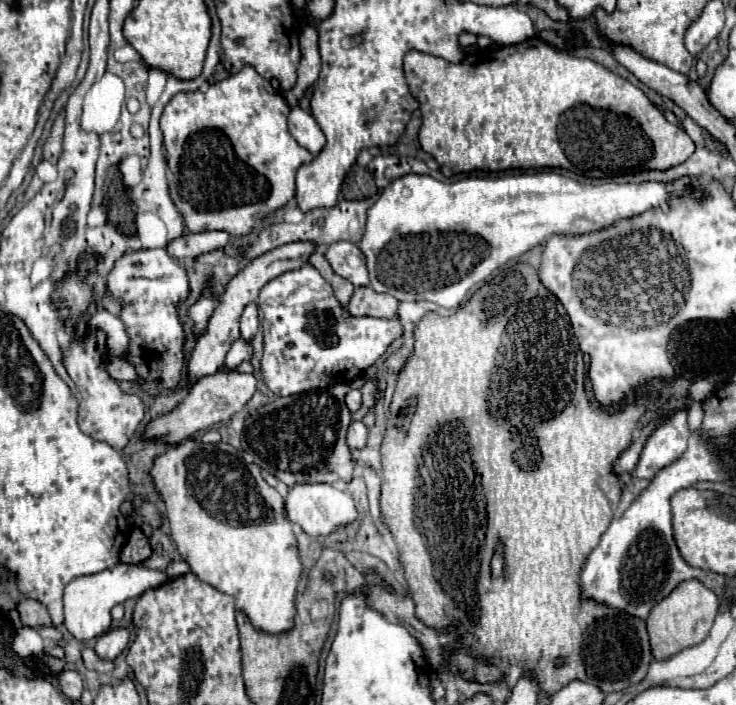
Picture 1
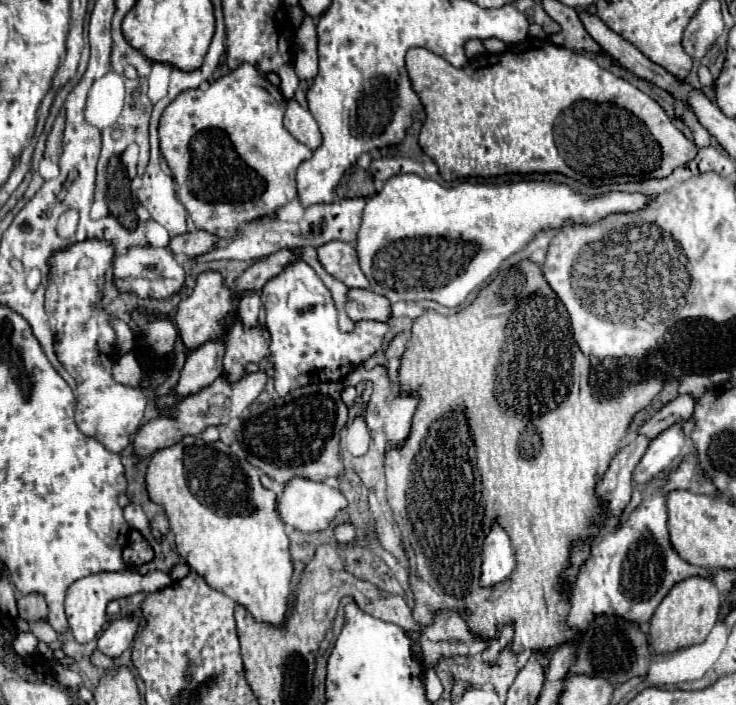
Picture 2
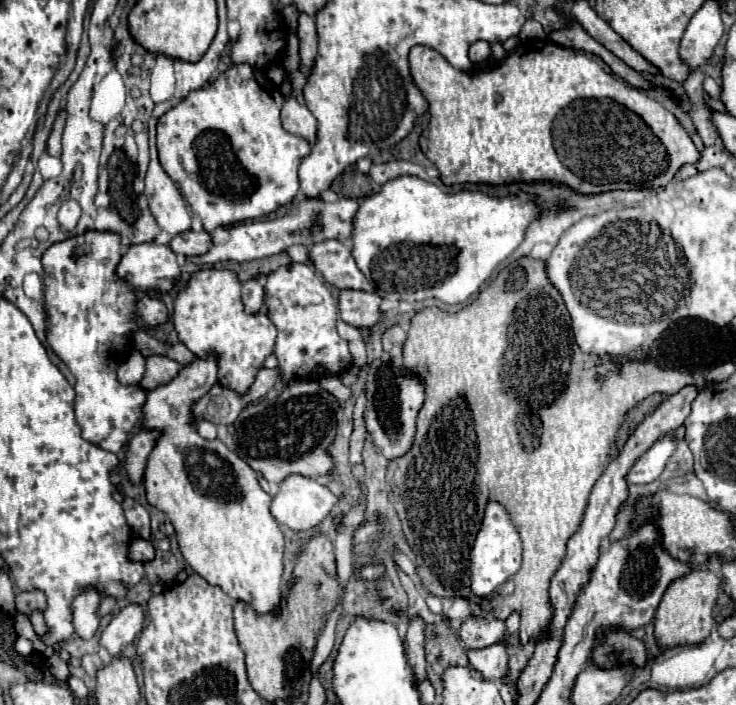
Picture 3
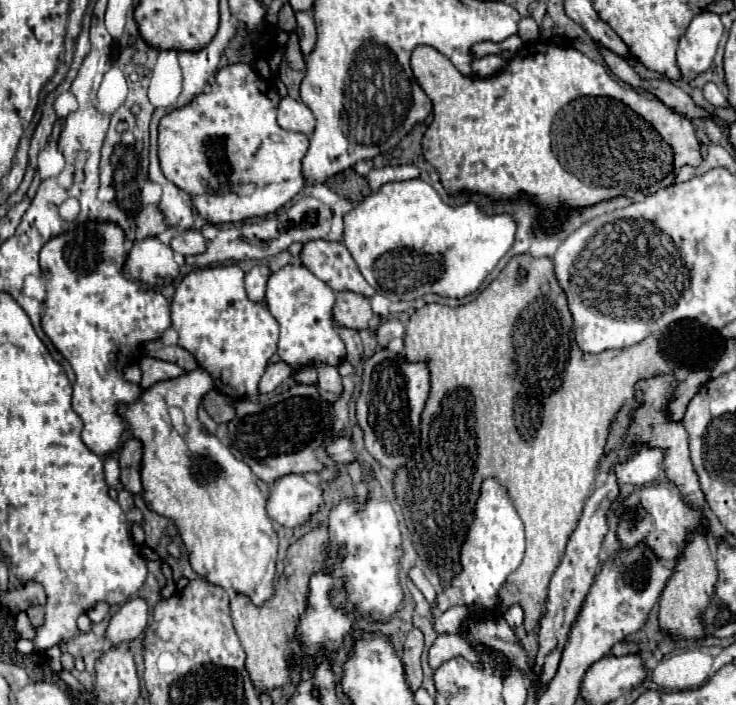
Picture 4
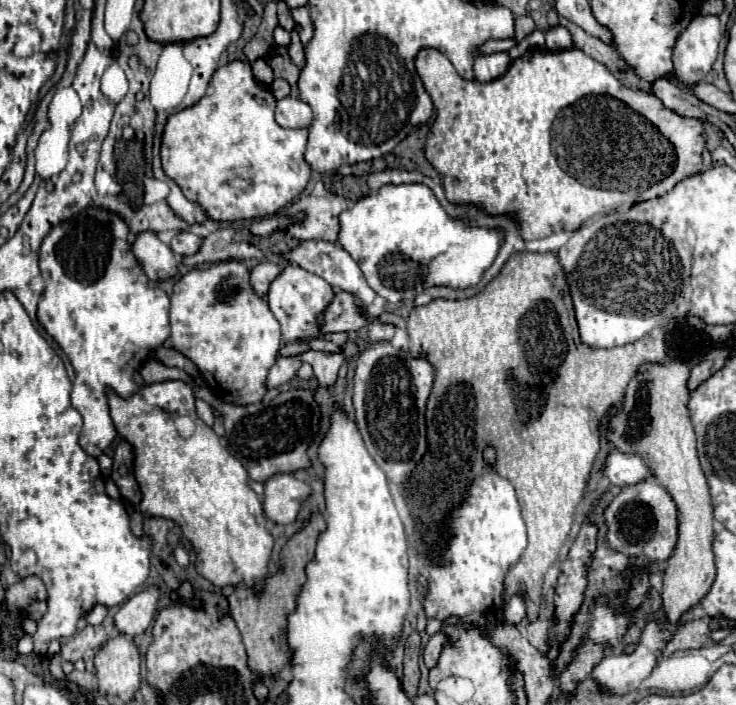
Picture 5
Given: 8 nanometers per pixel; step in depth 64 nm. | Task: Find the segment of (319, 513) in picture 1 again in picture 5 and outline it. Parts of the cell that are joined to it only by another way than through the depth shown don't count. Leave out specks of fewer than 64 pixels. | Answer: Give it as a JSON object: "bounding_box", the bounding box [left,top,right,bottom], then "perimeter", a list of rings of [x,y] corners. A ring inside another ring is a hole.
{"bounding_box":[264,474,310,524],"perimeter":[[[274,474],[264,482],[264,514],[276,524],[294,522],[302,500],[310,494],[306,482],[292,474]]]}

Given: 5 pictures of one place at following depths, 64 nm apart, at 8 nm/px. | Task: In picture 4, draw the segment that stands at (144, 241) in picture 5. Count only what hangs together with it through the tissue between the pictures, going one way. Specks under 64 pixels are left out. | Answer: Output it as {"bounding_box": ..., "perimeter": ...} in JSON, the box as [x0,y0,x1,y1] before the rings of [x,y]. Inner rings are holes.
{"bounding_box":[124,238,180,286],"perimeter":[[[158,238],[134,242],[124,272],[126,276],[132,276],[132,280],[142,280],[152,286],[170,284],[180,274],[172,248]]]}

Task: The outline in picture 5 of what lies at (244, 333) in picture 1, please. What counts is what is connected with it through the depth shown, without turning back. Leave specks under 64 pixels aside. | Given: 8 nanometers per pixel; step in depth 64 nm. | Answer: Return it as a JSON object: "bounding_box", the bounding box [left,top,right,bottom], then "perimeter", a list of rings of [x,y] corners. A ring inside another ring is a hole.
{"bounding_box":[252,264,284,296],"perimeter":[[[262,264],[254,266],[252,272],[252,288],[256,288],[256,292],[260,292],[260,296],[268,294],[268,288],[272,284],[272,280],[282,272],[284,268],[280,264],[272,264],[272,268],[262,268]]]}

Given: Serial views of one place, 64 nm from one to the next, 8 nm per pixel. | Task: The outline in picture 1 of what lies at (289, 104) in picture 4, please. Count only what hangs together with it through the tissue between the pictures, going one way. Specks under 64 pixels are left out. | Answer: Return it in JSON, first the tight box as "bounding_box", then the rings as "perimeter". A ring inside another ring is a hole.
{"bounding_box":[288,106,326,154],"perimeter":[[[300,106],[290,108],[288,128],[290,128],[290,134],[296,138],[296,142],[300,146],[308,148],[312,154],[318,154],[326,144],[326,138],[322,134],[320,126],[316,124],[316,120],[312,118],[312,114],[302,110]]]}

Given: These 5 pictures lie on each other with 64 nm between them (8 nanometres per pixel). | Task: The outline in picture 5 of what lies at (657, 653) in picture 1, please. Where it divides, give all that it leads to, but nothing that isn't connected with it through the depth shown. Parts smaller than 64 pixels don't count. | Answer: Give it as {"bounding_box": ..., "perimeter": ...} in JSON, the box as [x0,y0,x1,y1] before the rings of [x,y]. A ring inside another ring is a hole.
{"bounding_box":[606,358,716,622],"perimeter":[[[672,358],[666,362],[646,362],[638,368],[636,376],[630,380],[624,392],[622,410],[610,416],[606,440],[612,448],[616,448],[622,454],[636,454],[648,460],[648,466],[654,474],[654,478],[668,490],[672,496],[676,508],[678,508],[678,542],[672,552],[672,556],[666,560],[664,568],[664,590],[662,590],[662,608],[670,622],[676,622],[682,612],[686,612],[692,604],[698,604],[710,590],[716,568],[714,568],[714,554],[712,554],[712,536],[714,536],[714,508],[712,508],[712,496],[708,480],[702,472],[698,452],[696,452],[696,432],[690,418],[688,402],[690,402],[690,362],[682,358]]]}

